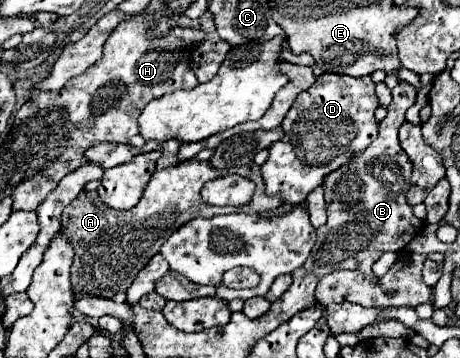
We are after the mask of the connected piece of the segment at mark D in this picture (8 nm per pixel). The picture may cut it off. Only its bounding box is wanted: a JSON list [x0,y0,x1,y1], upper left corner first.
[261,73,379,205]

